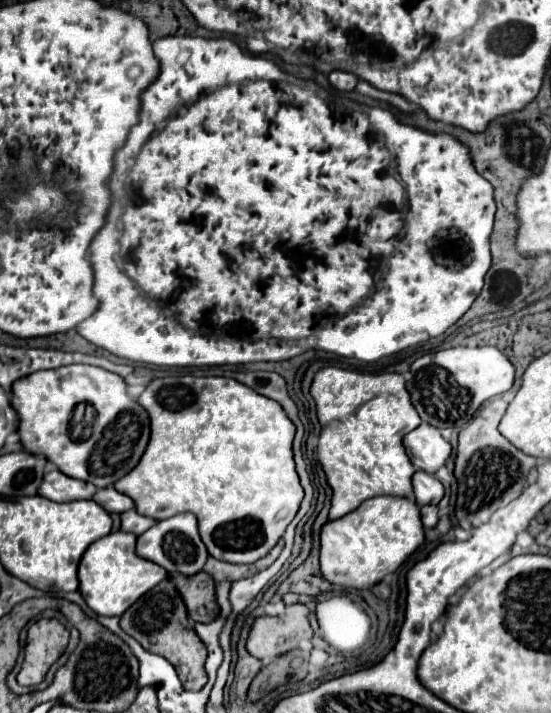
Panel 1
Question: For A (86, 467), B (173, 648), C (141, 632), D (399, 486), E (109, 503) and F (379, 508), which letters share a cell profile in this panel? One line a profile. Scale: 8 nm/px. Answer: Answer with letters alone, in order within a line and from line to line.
A
B C
D
E
F

